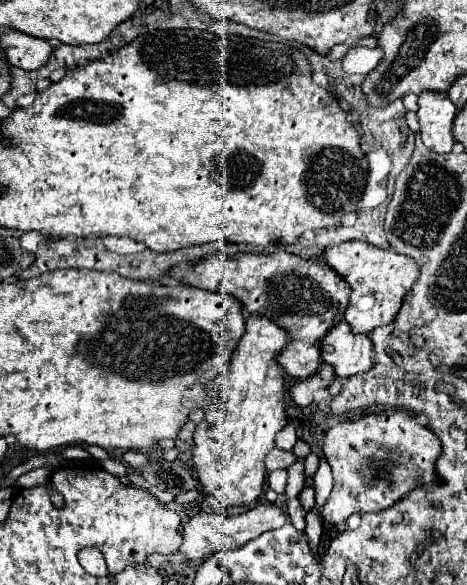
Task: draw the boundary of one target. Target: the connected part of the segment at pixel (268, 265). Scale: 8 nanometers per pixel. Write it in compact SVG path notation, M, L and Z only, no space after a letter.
M286 251L272 255L238 253L232 257L216 253L194 263L180 263L168 271L168 277L198 289L232 295L242 303L246 315L262 315L282 327L290 341L282 353L278 353L278 365L288 375L302 379L290 387L290 397L296 405L310 405L312 393L326 389L334 379L334 369L326 363L322 365L322 351L318 345L322 343L326 331L342 321L342 313L346 311L346 303L350 299L350 287L342 281L342 277L338 277L338 273L334 273L334 269L326 265L322 257L304 259Z

